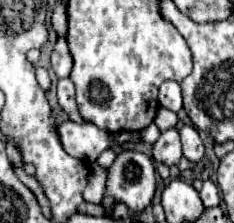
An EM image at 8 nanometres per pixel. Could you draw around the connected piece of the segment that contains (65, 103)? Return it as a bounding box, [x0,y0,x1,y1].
[56,77,84,123]

